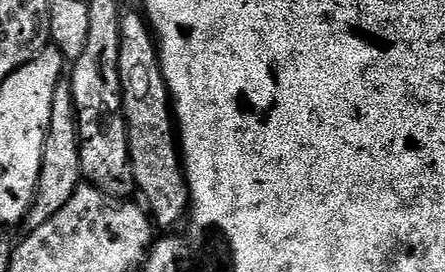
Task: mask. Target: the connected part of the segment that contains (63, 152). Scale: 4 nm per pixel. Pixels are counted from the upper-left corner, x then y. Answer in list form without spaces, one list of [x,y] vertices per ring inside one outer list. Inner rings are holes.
[[[61,79],[55,86],[55,98],[51,102],[51,122],[43,142],[43,162],[39,170],[37,193],[31,210],[23,221],[26,229],[32,230],[43,226],[50,218],[55,218],[63,206],[67,206],[71,194],[75,194],[77,185],[82,183],[81,163],[79,162],[79,126],[75,114],[75,98],[68,79]]]

